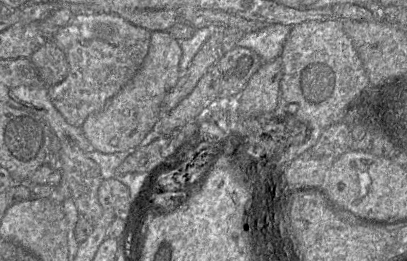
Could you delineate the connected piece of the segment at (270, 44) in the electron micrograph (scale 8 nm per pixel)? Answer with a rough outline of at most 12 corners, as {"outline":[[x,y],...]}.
{"outline":[[278,23],[244,33],[235,47],[264,63],[279,57],[291,28]]}

